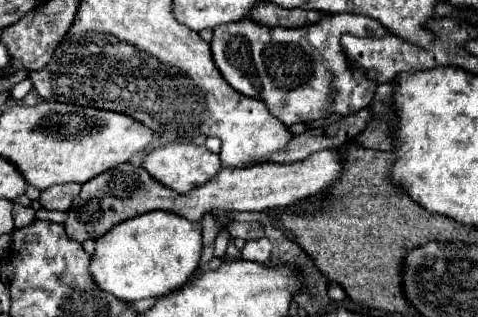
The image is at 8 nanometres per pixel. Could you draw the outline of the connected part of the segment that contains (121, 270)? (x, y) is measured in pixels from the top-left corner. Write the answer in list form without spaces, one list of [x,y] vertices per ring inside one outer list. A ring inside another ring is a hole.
[[[150,211],[118,223],[112,231],[96,239],[94,253],[90,255],[90,277],[120,301],[136,301],[146,297],[162,297],[180,289],[198,267],[202,255],[200,223],[168,211]]]

